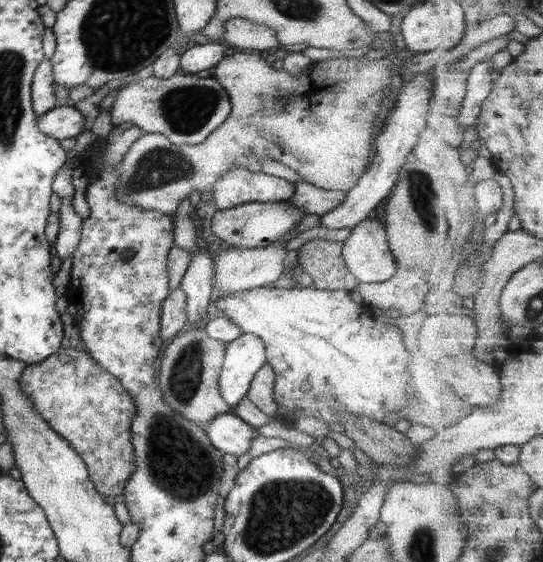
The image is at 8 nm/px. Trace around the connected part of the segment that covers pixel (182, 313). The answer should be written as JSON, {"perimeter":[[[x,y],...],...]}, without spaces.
{"perimeter":[[[176,288],[169,290],[162,302],[159,330],[161,338],[173,338],[186,328],[187,315],[184,293]]]}

